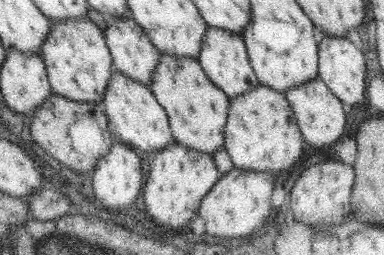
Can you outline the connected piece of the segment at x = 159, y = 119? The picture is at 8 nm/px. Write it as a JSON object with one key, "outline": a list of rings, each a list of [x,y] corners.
{"outline":[[[114,70],[102,103],[106,106],[111,125],[120,135],[119,141],[130,145],[131,148],[142,149],[152,156],[158,150],[175,143],[169,126],[169,116],[148,85]]]}

